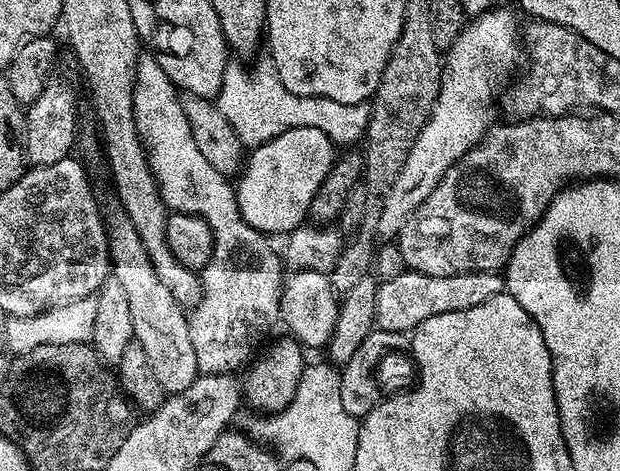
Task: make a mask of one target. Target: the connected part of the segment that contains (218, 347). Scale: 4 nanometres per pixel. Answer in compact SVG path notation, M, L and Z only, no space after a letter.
M154 56L140 57L135 63L133 116L163 205L168 211L177 214L201 216L201 220L209 224L213 234L213 252L201 271L201 297L187 319L189 340L193 340L193 353L197 355L197 368L200 374L235 374L252 361L256 351L264 345L263 337L274 328L275 322L277 326L280 321L279 305L285 281L284 263L267 243L270 242L268 235L253 228L241 216L235 199L235 187L229 181L228 175L217 172L217 168L213 168L213 164L209 164L209 160L201 156L197 149L197 140L193 140L193 132L183 111L180 93L169 80L169 76L165 76L161 64L157 64Z

